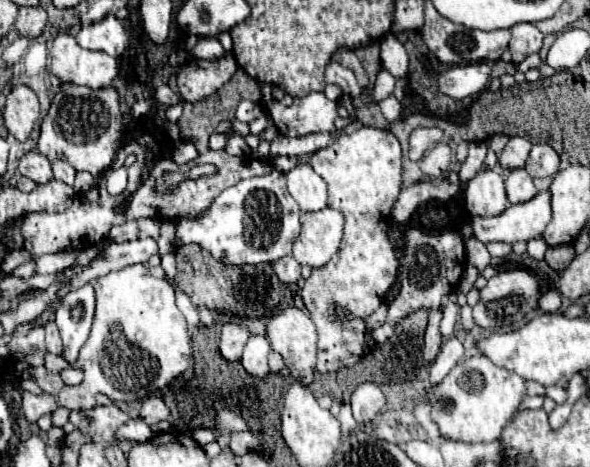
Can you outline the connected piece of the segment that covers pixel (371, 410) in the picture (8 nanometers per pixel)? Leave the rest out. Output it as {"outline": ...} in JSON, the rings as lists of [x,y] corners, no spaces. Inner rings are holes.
{"outline":[[[364,382],[360,384],[352,398],[350,398],[350,408],[352,408],[352,414],[356,418],[356,422],[364,424],[364,422],[370,422],[374,420],[374,416],[384,408],[386,404],[386,396],[382,394],[382,390],[372,384],[372,382]]]}

